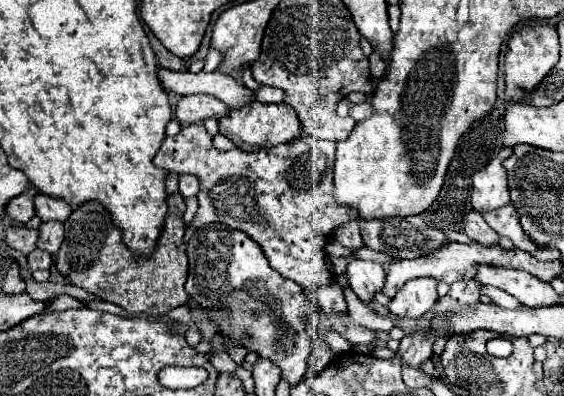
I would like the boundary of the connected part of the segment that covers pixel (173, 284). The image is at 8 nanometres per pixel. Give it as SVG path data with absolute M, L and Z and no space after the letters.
M175 194L175 196L169 196L167 204L169 204L169 210L167 210L163 234L161 234L161 238L157 242L157 250L153 252L153 256L149 256L147 260L141 260L141 262L133 260L131 250L121 242L121 230L111 226L109 214L101 204L97 204L97 202L81 204L79 208L73 210L69 220L65 222L65 240L63 240L63 246L61 246L59 254L57 254L57 262L55 262L57 270L73 286L79 286L79 288L95 294L99 300L117 304L123 310L127 310L129 314L163 316L171 308L187 304L189 296L187 296L187 292L183 288L185 280L187 280L187 254L185 254L185 242L183 242L183 234L185 234L185 222L183 222L185 202L183 202L181 194Z

